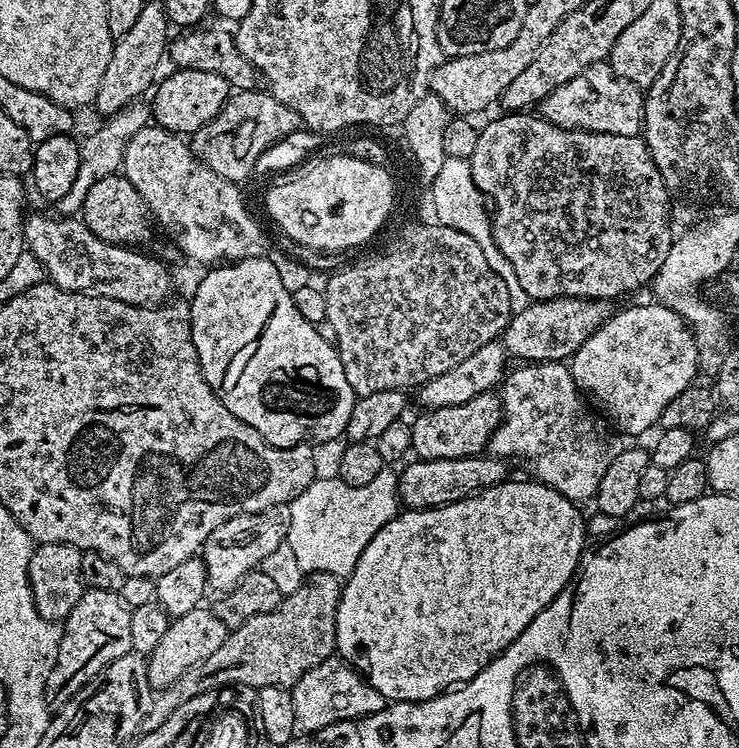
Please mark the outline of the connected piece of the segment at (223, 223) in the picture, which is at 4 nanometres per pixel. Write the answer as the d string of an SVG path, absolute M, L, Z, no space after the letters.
M149 126L138 130L124 151L122 174L138 190L148 211L156 216L172 231L176 244L192 260L201 260L204 266L212 266L217 262L245 260L251 256L263 256L269 250L268 236L264 228L252 217L250 209L244 205L244 196L240 193L239 183L214 174L203 162L197 160L189 141L183 135L167 132L159 126Z

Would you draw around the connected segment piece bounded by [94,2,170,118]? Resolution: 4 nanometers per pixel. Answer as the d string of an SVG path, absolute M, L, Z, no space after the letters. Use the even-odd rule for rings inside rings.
M148 2L133 28L113 43L110 63L106 65L106 74L102 74L102 86L98 86L94 101L94 108L101 112L101 117L118 114L118 110L125 108L132 100L141 99L157 83L156 71L159 70L160 63L166 60L166 53L170 48L168 28L170 29L170 21L167 12L159 3Z

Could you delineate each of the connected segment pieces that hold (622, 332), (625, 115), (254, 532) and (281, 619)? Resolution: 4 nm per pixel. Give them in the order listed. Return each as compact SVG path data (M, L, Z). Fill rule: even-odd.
M661 302L632 306L620 314L613 313L571 357L570 367L576 384L583 391L590 390L605 406L605 413L615 427L626 436L638 436L659 423L662 410L697 377L698 349L687 323Z
M611 63L590 66L580 76L555 88L538 105L539 115L559 128L575 128L577 132L609 132L623 136L640 136L644 126L645 93L634 82L619 76Z
M286 504L270 506L261 512L244 512L240 516L230 518L222 526L218 526L218 530L214 530L214 534L210 534L210 538L206 538L202 549L202 559L208 567L209 585L213 589L224 588L223 590L231 590L247 572L255 572L263 565L266 554L278 550L278 546L287 541L289 530L290 507Z
M330 572L307 573L300 588L287 593L284 601L273 612L247 617L241 623L244 624L241 628L233 627L229 631L226 642L222 642L222 646L218 646L218 650L214 650L210 658L198 661L194 666L190 666L190 670L186 670L186 674L170 682L170 686L159 689L155 693L150 710L142 718L140 732L158 730L158 726L162 726L162 722L166 722L166 718L170 718L174 710L190 702L190 698L198 698L198 694L206 694L206 690L237 686L236 684L245 684L246 687L252 688L251 690L259 690L274 684L291 686L298 682L298 678L302 678L302 674L306 674L306 670L318 666L323 660L333 659L336 652L336 619L341 587L341 577Z

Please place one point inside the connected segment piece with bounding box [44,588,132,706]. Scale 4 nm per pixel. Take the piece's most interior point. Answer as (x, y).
(97, 632)

